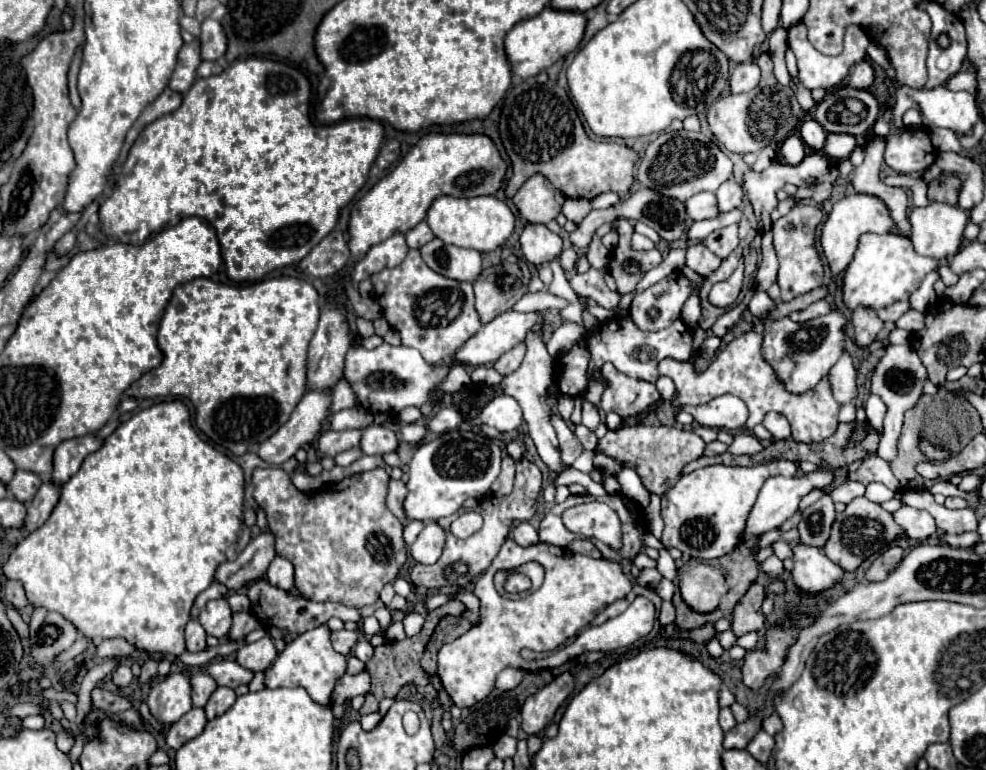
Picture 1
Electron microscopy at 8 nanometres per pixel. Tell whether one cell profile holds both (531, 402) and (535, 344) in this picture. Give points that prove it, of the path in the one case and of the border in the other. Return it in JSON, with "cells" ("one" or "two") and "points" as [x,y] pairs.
{"cells":"one","points":[[527,373]]}

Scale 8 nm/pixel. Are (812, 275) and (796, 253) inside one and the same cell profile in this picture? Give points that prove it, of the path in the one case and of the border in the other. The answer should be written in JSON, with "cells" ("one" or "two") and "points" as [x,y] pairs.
{"cells":"one","points":[[805,270]]}

